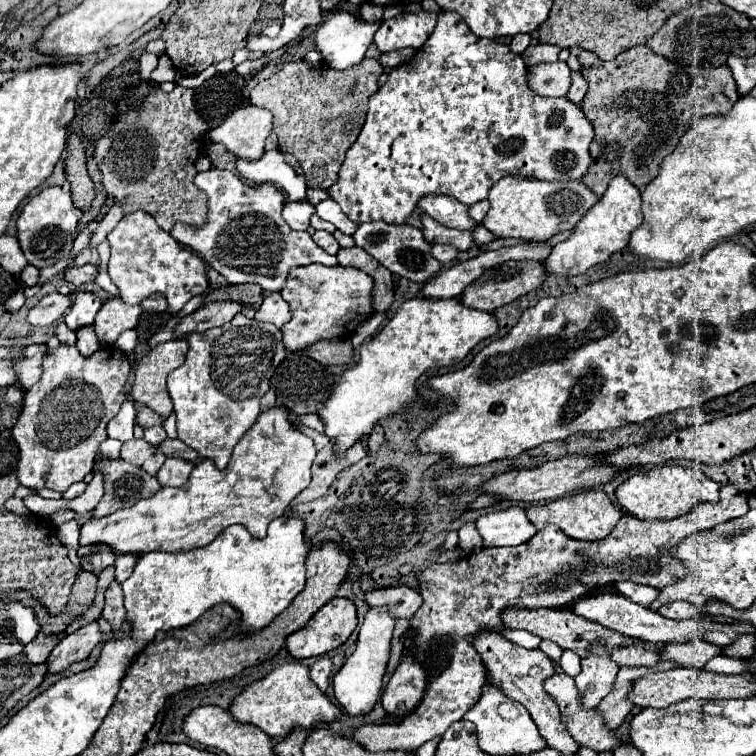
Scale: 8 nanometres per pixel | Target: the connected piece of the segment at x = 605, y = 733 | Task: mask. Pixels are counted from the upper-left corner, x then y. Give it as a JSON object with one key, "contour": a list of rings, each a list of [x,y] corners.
{"contour":[[[555,674],[545,680],[545,690],[553,696],[561,710],[561,718],[569,730],[569,734],[579,742],[579,746],[589,746],[595,752],[613,750],[619,740],[615,730],[605,726],[601,712],[597,708],[587,710],[579,700],[577,684],[567,674]]]}

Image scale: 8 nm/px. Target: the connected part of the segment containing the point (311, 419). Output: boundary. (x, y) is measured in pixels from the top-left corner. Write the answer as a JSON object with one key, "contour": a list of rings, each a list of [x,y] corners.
{"contour":[[[317,414],[297,416],[297,418],[295,418],[295,422],[303,424],[303,426],[309,426],[309,428],[313,428],[313,430],[317,430],[317,432],[323,432],[323,430],[325,430],[325,426],[323,426],[323,422],[319,420],[319,416],[317,416]]]}

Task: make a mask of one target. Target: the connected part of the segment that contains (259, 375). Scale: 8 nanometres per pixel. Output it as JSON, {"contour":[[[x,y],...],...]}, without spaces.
{"contour":[[[239,314],[221,328],[203,334],[189,334],[185,364],[167,378],[167,390],[175,404],[179,440],[201,456],[225,468],[235,444],[247,434],[259,416],[259,400],[269,390],[269,380],[279,362],[287,356],[281,330],[269,322],[257,322]]]}

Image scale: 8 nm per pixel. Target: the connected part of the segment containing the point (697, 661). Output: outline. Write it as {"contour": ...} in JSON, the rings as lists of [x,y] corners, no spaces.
{"contour":[[[687,642],[687,644],[671,644],[663,650],[663,656],[667,660],[675,660],[681,666],[697,666],[705,668],[705,664],[719,656],[719,646],[709,646],[709,642]]]}

